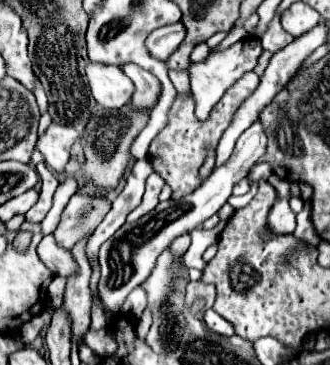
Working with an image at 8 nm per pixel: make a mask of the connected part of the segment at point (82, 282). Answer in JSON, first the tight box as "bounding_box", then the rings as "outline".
{"bounding_box":[63,239,93,345],"outline":[[[83,239],[83,243],[79,243],[79,247],[73,247],[73,249],[71,249],[75,261],[79,263],[79,275],[67,279],[65,303],[63,303],[63,309],[65,309],[65,313],[67,313],[69,319],[71,319],[71,335],[73,335],[73,339],[75,339],[77,345],[83,343],[85,333],[89,331],[89,325],[91,325],[91,305],[93,305],[93,295],[91,295],[91,289],[89,289],[91,267],[89,267],[89,261],[87,261],[87,255],[85,255],[85,243],[87,243],[87,239]]]}

